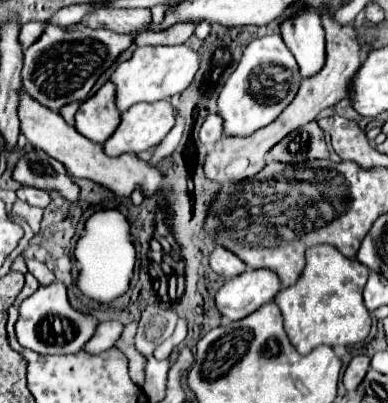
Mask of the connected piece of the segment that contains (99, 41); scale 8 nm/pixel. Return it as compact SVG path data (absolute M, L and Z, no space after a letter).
M81 23L75 27L47 27L45 33L25 49L23 91L53 111L73 101L85 101L95 81L133 45L139 33L143 31L115 33L109 29L89 29Z

